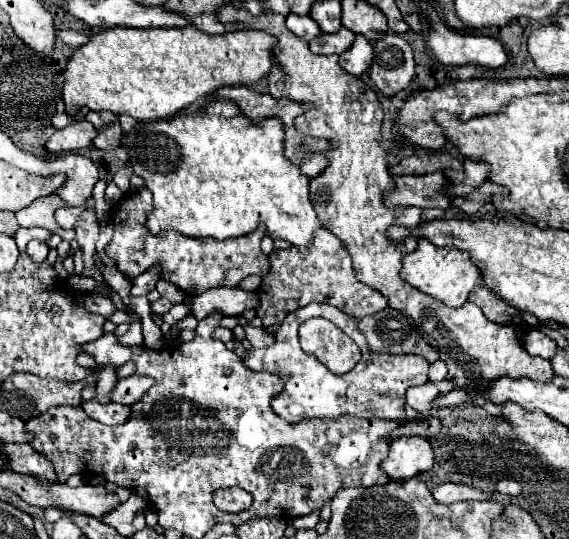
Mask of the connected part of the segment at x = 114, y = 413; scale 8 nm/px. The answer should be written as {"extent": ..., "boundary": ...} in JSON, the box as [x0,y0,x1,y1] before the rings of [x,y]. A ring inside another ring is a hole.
{"extent":[82,401,132,425],"boundary":[[[98,401],[82,403],[82,409],[88,413],[88,417],[92,417],[104,425],[122,425],[124,421],[128,421],[128,417],[132,413],[132,409],[128,405],[120,405],[120,403],[102,405]]]}

